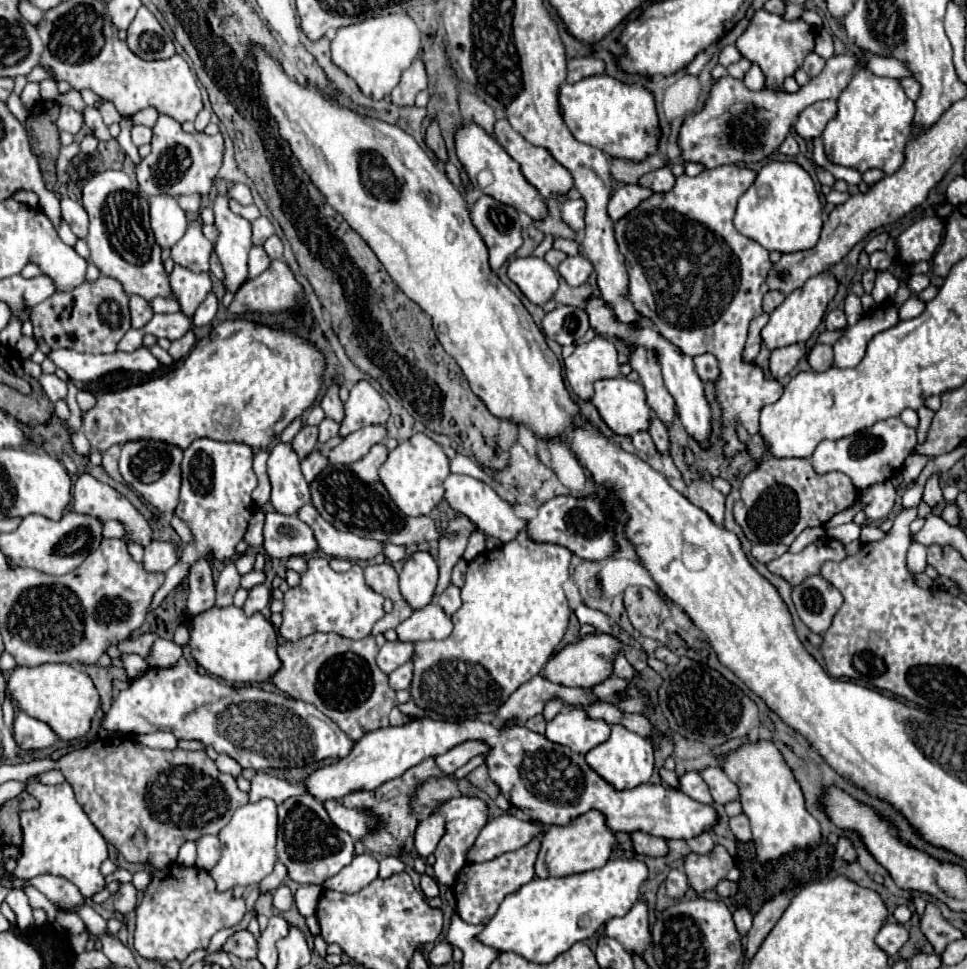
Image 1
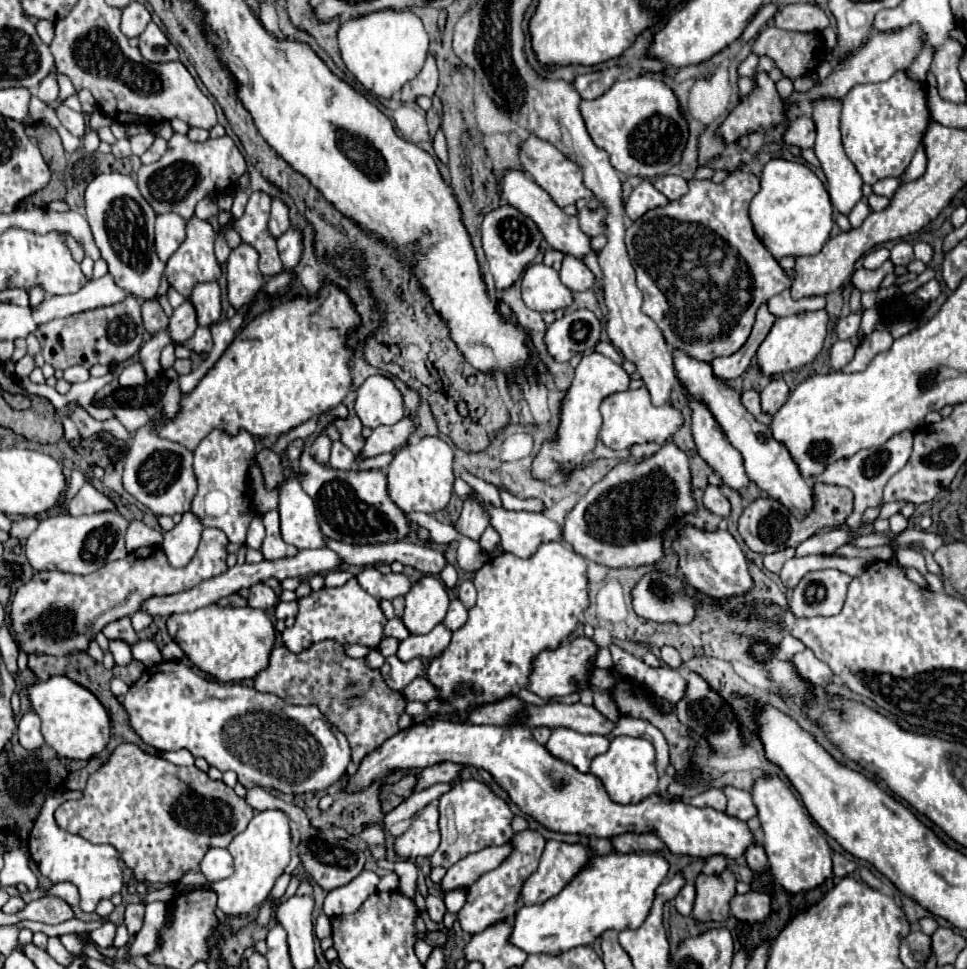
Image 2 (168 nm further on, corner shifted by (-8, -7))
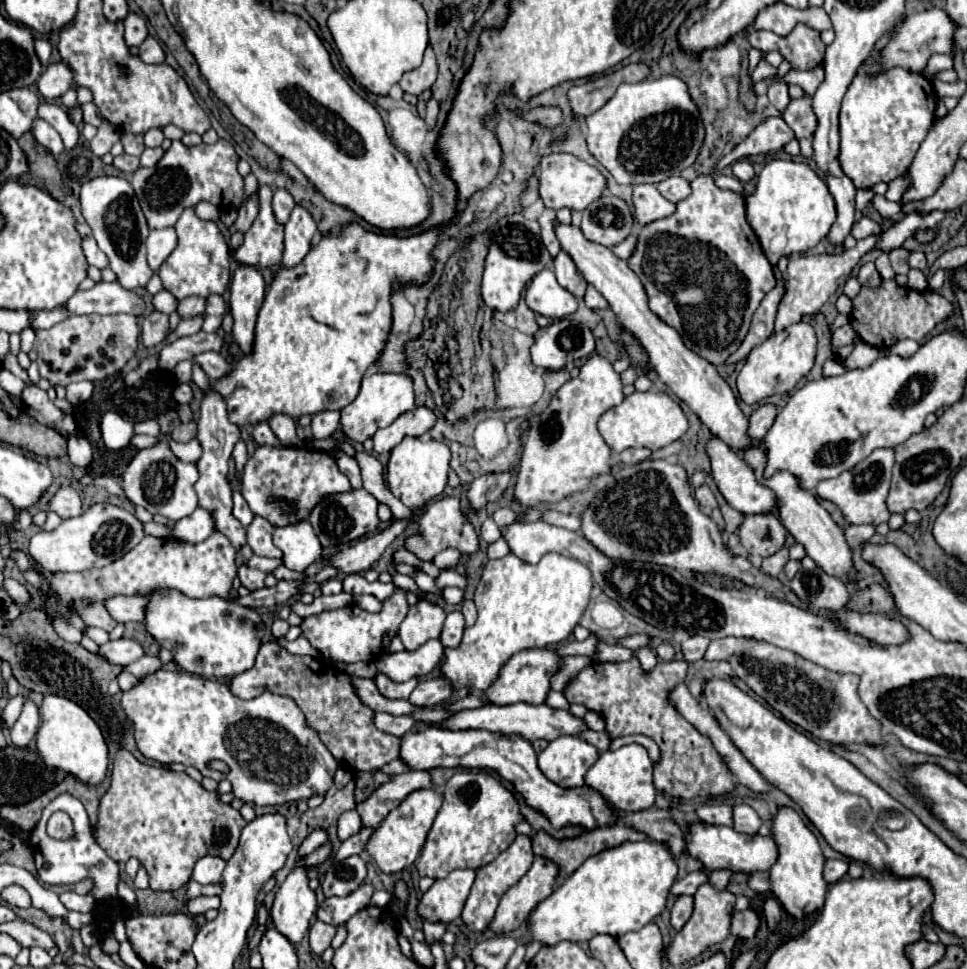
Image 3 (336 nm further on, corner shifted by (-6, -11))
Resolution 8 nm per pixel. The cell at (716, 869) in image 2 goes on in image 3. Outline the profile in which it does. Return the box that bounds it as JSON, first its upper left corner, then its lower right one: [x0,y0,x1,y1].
[708,870,732,890]

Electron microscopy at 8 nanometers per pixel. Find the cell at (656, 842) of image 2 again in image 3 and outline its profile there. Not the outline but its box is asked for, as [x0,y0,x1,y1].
[532,824,648,876]

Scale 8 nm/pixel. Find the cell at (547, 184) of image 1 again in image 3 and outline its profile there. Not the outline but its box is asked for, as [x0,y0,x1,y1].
[538,154,606,210]

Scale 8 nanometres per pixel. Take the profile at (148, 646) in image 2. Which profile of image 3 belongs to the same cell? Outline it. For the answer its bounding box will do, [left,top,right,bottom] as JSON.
[100,638,144,666]

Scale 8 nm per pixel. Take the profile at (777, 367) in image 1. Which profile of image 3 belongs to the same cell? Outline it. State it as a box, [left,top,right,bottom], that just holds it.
[748,402,776,438]

